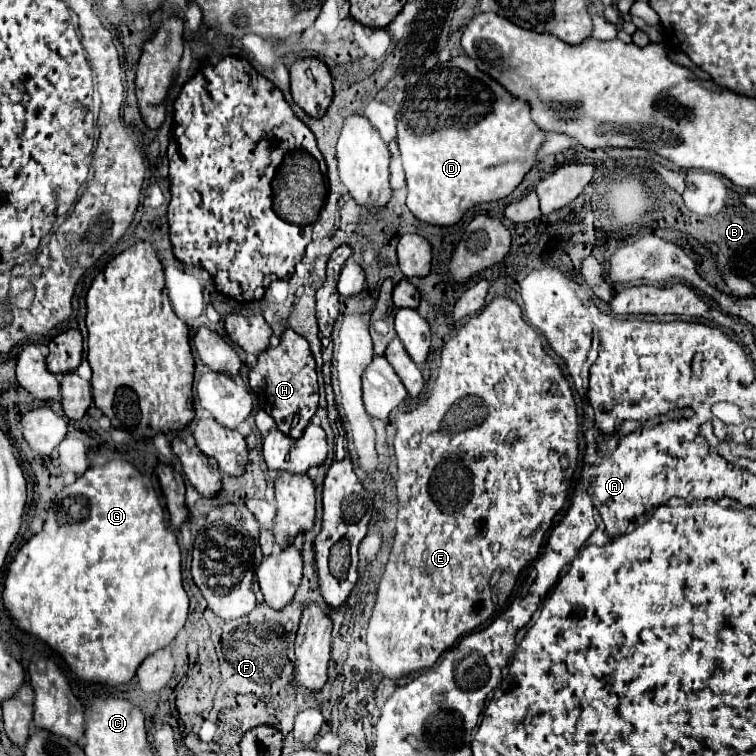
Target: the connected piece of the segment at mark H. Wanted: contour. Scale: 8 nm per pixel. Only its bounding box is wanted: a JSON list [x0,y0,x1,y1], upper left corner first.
[250,331,318,439]

